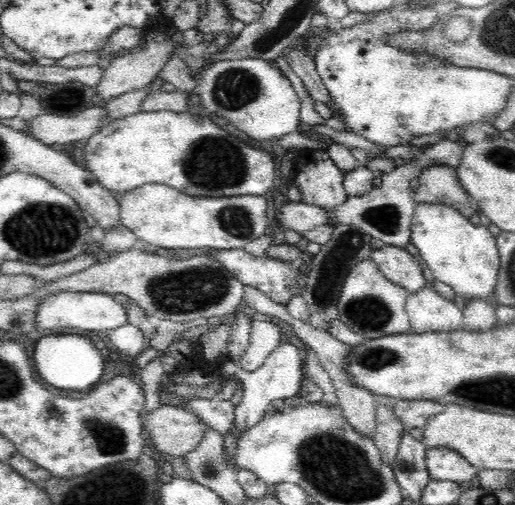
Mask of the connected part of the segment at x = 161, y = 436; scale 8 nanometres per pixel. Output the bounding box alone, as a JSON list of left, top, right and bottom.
[142,407,207,457]

